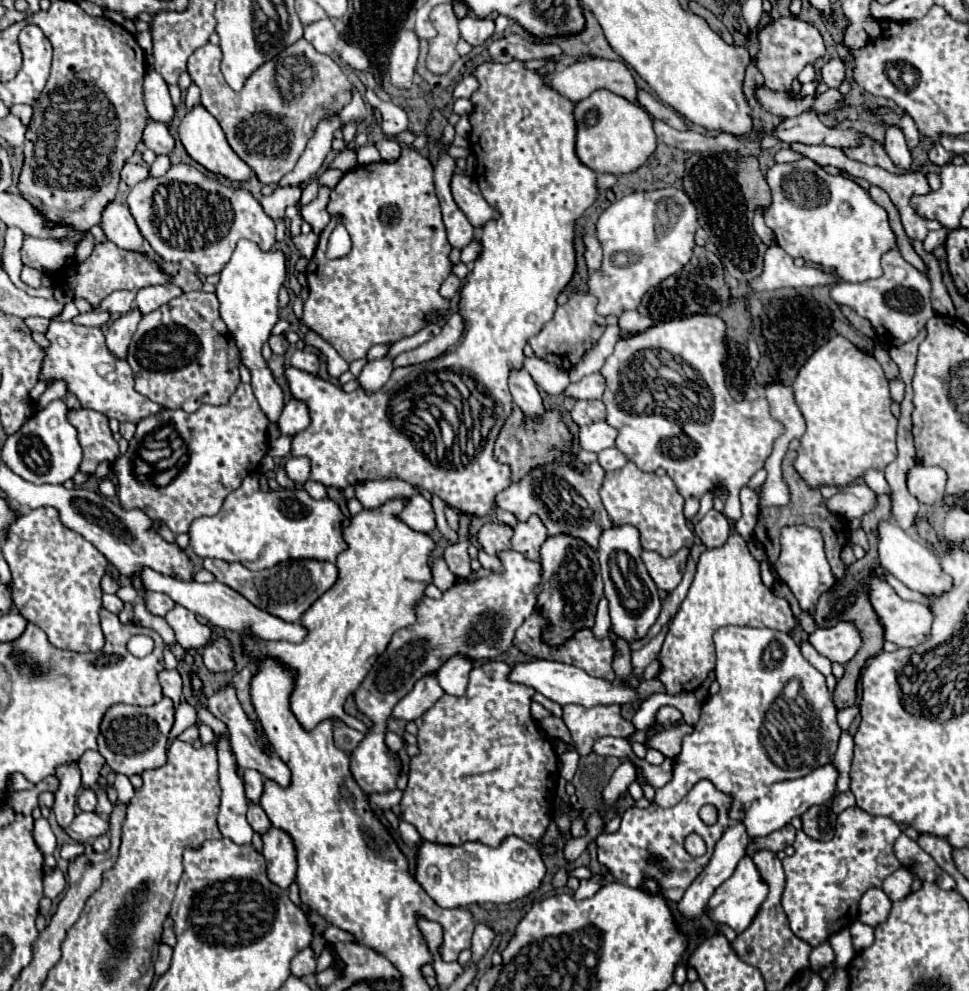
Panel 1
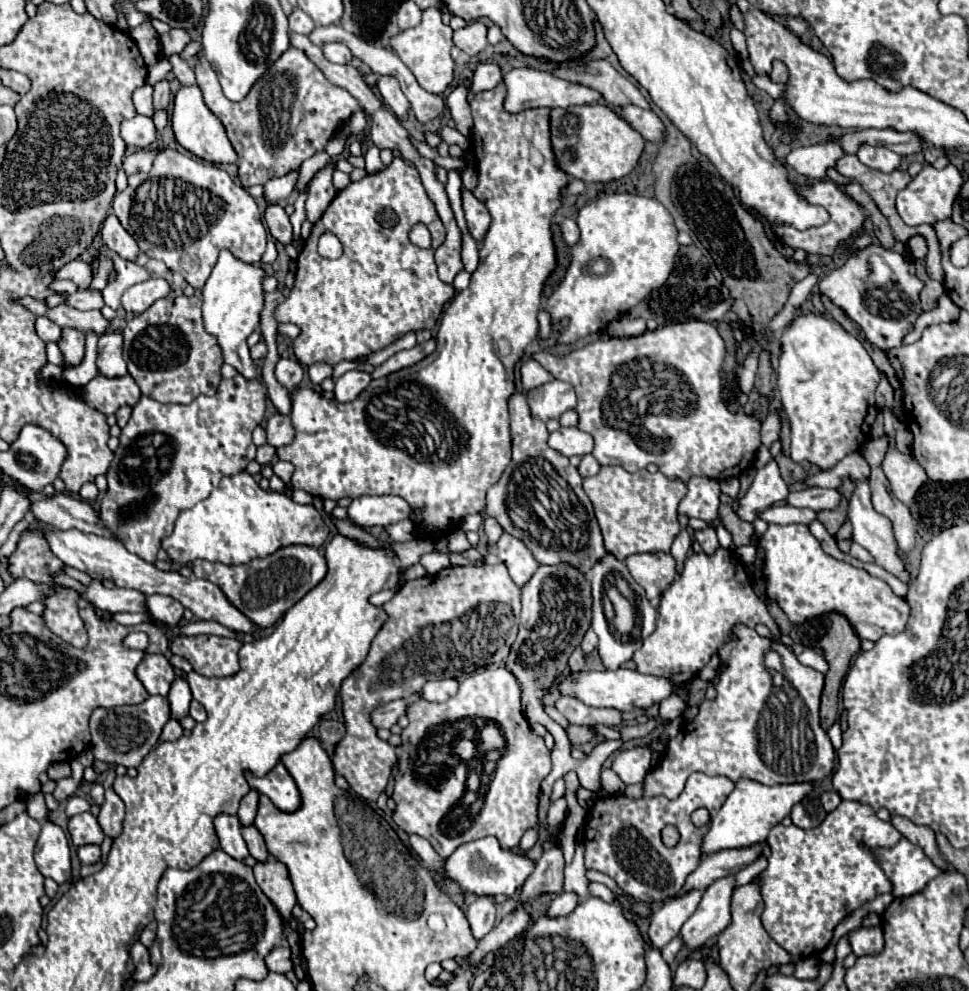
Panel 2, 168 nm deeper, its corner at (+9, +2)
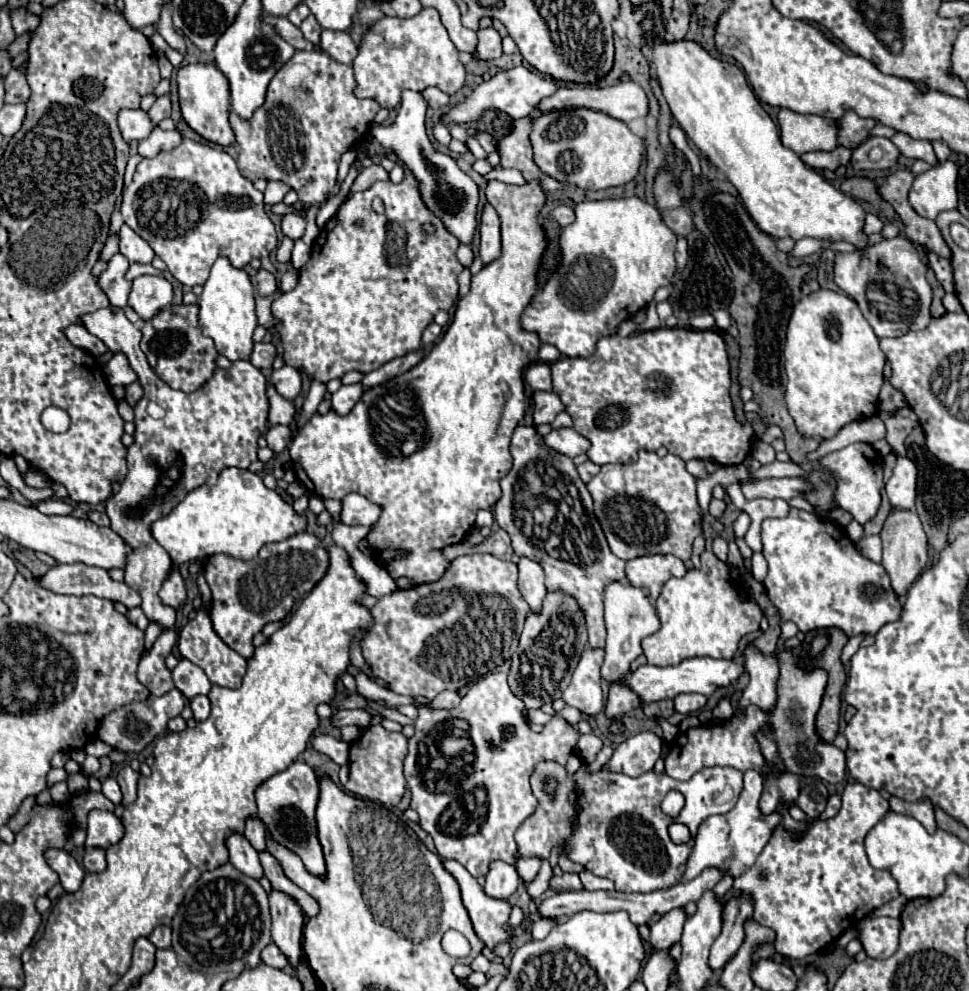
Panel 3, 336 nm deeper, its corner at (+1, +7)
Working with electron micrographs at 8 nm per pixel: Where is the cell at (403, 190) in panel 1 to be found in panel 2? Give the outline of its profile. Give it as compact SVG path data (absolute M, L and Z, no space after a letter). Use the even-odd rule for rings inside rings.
M395 156L393 162L381 172L367 174L365 178L339 190L319 222L313 226L311 236L305 240L305 246L297 258L295 286L289 298L275 310L277 322L293 322L301 328L301 336L293 340L293 352L299 362L311 366L313 362L323 360L335 366L341 360L353 360L357 356L367 356L381 350L407 332L435 328L445 302L449 302L455 294L453 286L439 280L433 260L433 250L443 244L443 236L443 222L439 220L435 204L419 180L419 172L415 172L415 166L405 162L401 156ZM415 224L425 224L429 228L433 238L431 250L421 250L419 246L411 244L409 230ZM325 230L333 230L341 236L343 256L337 260L327 260L317 254L317 240Z

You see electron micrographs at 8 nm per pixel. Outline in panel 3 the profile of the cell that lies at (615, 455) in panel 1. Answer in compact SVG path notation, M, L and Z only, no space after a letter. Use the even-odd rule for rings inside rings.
M585 461L585 463L581 463L581 465L577 467L579 477L581 477L585 483L589 483L589 481L599 473L599 469L601 469L601 467L597 467L597 465L591 463L591 461Z

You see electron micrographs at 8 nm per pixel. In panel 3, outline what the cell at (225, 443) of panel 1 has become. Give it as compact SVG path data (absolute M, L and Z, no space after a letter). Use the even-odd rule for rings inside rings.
M105 307L103 311L95 311L95 315L83 315L83 325L87 327L87 331L91 331L95 337L99 337L109 347L109 351L123 353L127 357L131 369L137 373L137 377L143 385L143 391L145 391L143 397L133 407L135 409L135 445L131 445L127 451L129 473L127 473L125 481L121 483L119 493L115 493L107 499L107 515L111 519L111 529L131 549L131 553L127 555L127 563L125 563L125 583L141 595L141 599L143 599L141 609L147 615L147 619L161 625L161 631L167 631L175 625L175 609L169 605L163 605L157 591L171 571L171 559L169 559L167 551L163 551L163 547L159 547L159 543L155 543L155 539L151 539L151 531L147 531L147 523L153 523L155 519L159 519L159 515L167 515L167 511L171 511L171 507L175 507L175 503L179 503L179 499L183 499L183 495L187 495L187 491L193 491L199 485L215 485L219 471L223 471L227 467L247 469L257 459L257 449L259 449L257 439L267 431L267 395L265 395L267 381L265 381L263 373L257 367L253 367L249 361L235 361L229 369L215 369L213 377L209 381L205 381L199 389L195 389L191 393L175 391L165 381L161 381L159 375L151 369L145 353L139 347L141 329L125 317L121 307ZM151 401L155 401L159 407L165 409L165 417L153 419L147 413L147 405ZM159 487L163 487L167 491L163 495L159 495L157 493Z

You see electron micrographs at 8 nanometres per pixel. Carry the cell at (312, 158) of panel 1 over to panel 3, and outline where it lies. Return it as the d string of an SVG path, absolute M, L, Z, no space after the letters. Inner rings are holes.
M269 181L267 183L267 189L265 189L265 203L267 205L275 205L275 203L281 203L283 197L287 195L289 187L285 183L279 183L279 181Z

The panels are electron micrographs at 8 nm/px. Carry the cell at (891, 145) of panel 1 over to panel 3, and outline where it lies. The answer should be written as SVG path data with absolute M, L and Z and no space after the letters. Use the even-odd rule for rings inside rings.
M871 137L867 143L859 145L851 155L851 167L861 169L889 169L895 165L899 149L887 137Z

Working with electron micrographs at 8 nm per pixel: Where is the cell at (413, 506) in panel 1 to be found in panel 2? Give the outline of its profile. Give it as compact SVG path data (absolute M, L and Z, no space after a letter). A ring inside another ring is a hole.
M359 496L347 508L349 518L363 528L389 526L411 516L411 506L401 496Z

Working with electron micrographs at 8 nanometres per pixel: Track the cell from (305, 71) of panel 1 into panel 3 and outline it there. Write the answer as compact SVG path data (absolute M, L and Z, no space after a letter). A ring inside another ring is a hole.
M295 51L271 79L267 99L255 111L251 123L243 123L235 111L229 115L239 145L237 165L241 175L249 181L283 181L297 191L303 213L311 205L327 203L341 155L353 149L381 109L373 99L357 99L353 89L355 77L351 65L335 63L323 51Z

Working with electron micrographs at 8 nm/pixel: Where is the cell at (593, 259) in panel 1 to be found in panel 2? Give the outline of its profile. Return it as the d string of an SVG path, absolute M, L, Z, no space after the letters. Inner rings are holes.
M565 220L563 224L561 224L561 230L563 230L563 238L565 238L565 242L569 244L569 246L575 246L577 242L579 242L579 226L575 224L575 220Z

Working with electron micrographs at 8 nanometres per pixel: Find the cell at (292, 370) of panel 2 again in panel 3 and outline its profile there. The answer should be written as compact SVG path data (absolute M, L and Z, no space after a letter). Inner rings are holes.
M283 365L281 369L273 371L271 385L277 389L281 397L285 397L287 401L293 401L301 391L301 373L295 371L293 367Z

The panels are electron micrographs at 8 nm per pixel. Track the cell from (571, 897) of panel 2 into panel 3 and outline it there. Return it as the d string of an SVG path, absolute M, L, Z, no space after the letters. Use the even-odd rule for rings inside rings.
M541 919L541 921L535 921L535 923L533 923L533 931L531 931L531 937L533 937L533 939L545 939L553 927L555 927L555 925L553 925L553 921L549 921L549 919Z

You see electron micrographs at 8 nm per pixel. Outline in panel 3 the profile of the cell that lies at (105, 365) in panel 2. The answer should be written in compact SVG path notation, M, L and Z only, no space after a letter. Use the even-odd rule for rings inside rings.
M113 355L113 359L105 367L105 377L111 387L115 387L115 385L127 387L133 381L137 381L137 375L135 375L135 371L131 371L125 355Z

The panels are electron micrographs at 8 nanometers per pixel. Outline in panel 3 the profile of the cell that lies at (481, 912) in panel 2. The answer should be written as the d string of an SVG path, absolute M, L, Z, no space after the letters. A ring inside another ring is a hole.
M493 861L485 879L485 893L495 899L509 899L519 885L519 875L515 867L505 861Z

